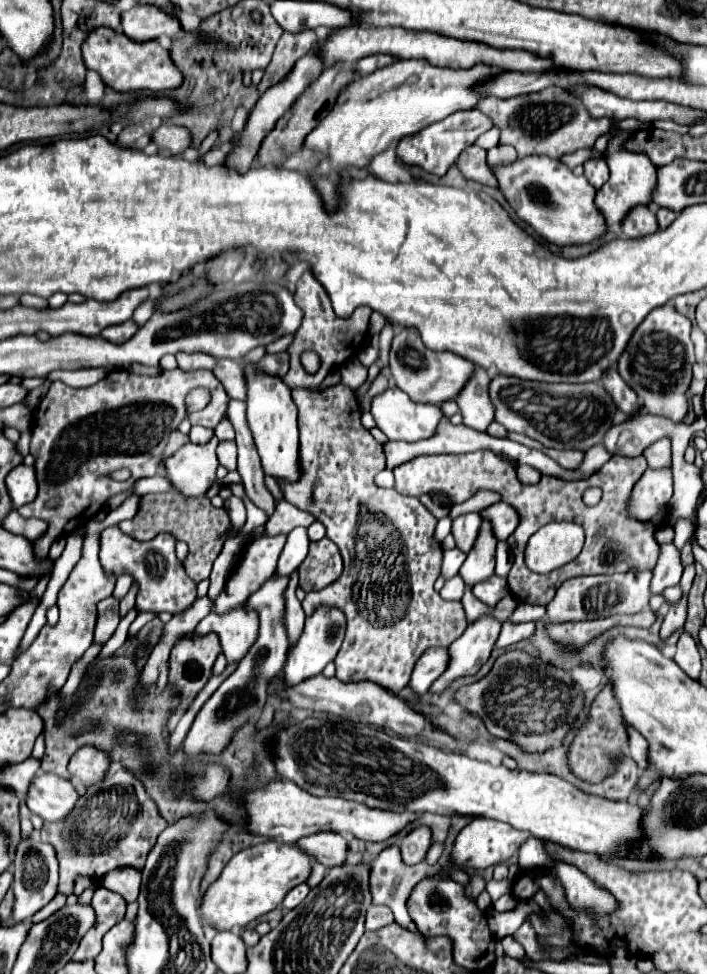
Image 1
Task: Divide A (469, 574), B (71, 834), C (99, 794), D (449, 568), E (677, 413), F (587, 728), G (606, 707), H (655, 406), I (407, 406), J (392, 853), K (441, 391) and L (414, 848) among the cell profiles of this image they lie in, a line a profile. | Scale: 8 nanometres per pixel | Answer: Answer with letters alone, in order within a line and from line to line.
A
B C
D
E H
F G
I
J
K
L

